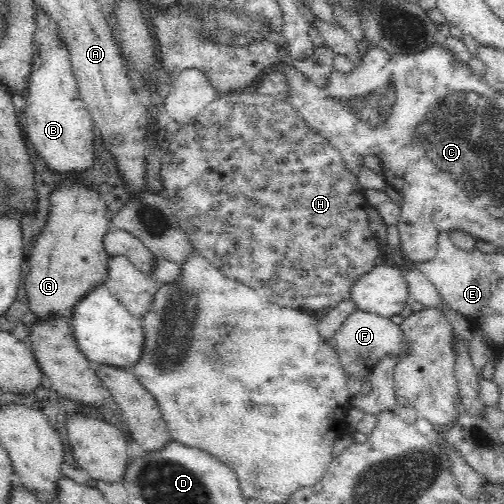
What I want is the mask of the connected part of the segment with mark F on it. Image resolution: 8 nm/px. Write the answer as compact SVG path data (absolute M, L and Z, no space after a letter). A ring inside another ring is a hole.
M360 310L352 312L342 323L342 326L336 332L334 338L336 345L334 347L339 361L347 375L356 375L365 382L370 380L370 374L374 370L373 366L386 356L401 357L409 351L409 344L405 342L405 336L398 324L395 324L390 318L383 318L374 313L366 313Z

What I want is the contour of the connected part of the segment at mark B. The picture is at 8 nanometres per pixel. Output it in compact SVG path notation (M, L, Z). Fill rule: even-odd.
M35 6L34 46L36 52L24 96L24 116L30 142L48 169L69 175L95 165L94 126L77 87L69 60L70 54L62 42L57 24L50 15Z

